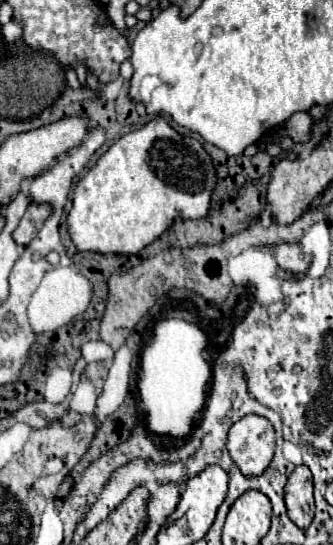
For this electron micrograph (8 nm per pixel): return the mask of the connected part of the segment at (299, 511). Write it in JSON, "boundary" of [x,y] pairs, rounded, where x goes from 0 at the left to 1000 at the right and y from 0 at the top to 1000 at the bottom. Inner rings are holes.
{"boundary":[[[889,855],[871,870],[865,888],[853,895],[853,917],[865,932],[871,954],[895,969],[925,969],[943,950],[943,914],[937,914],[937,870],[925,855]]]}

